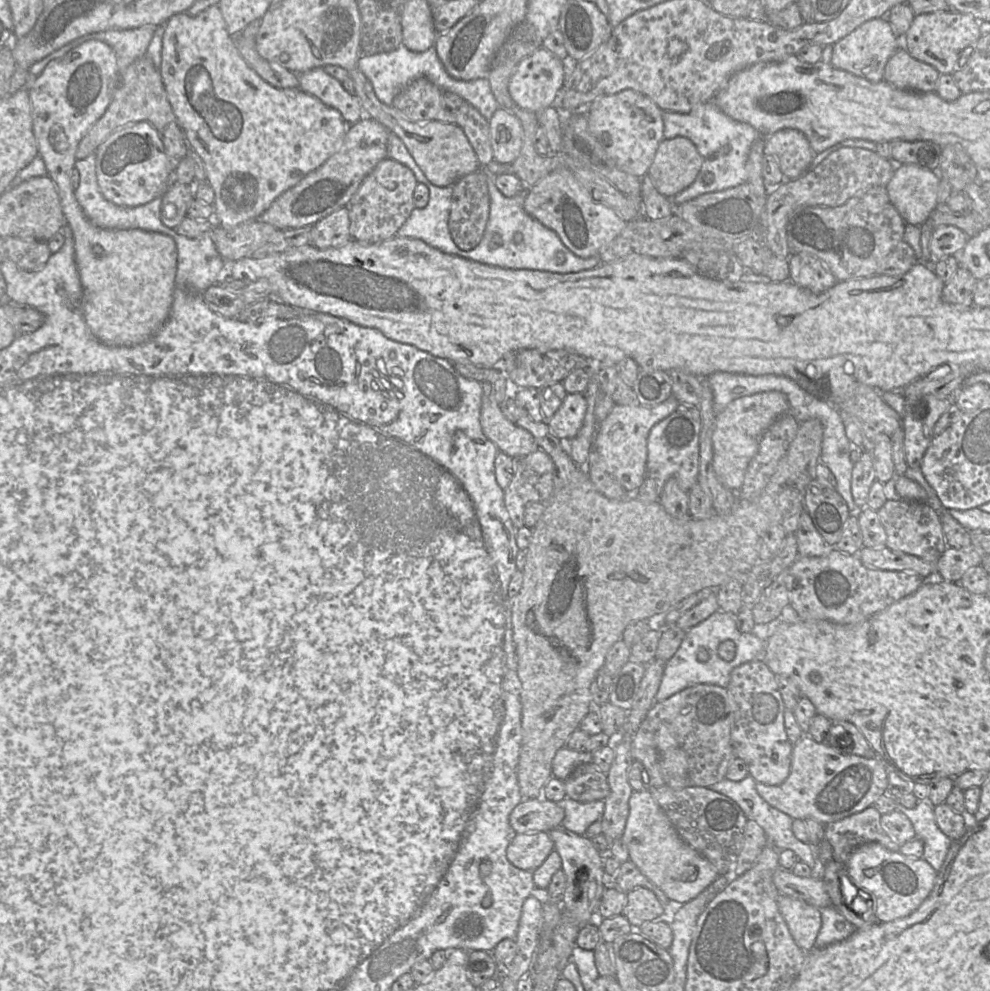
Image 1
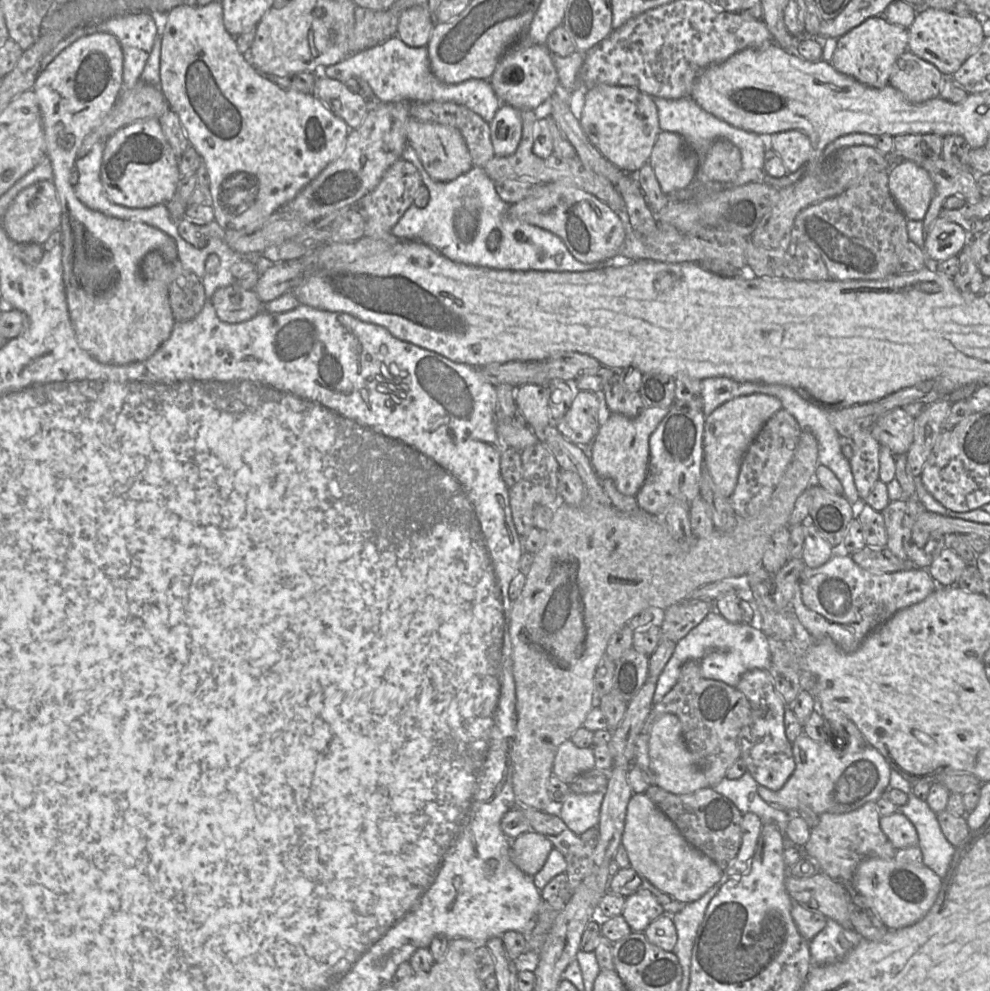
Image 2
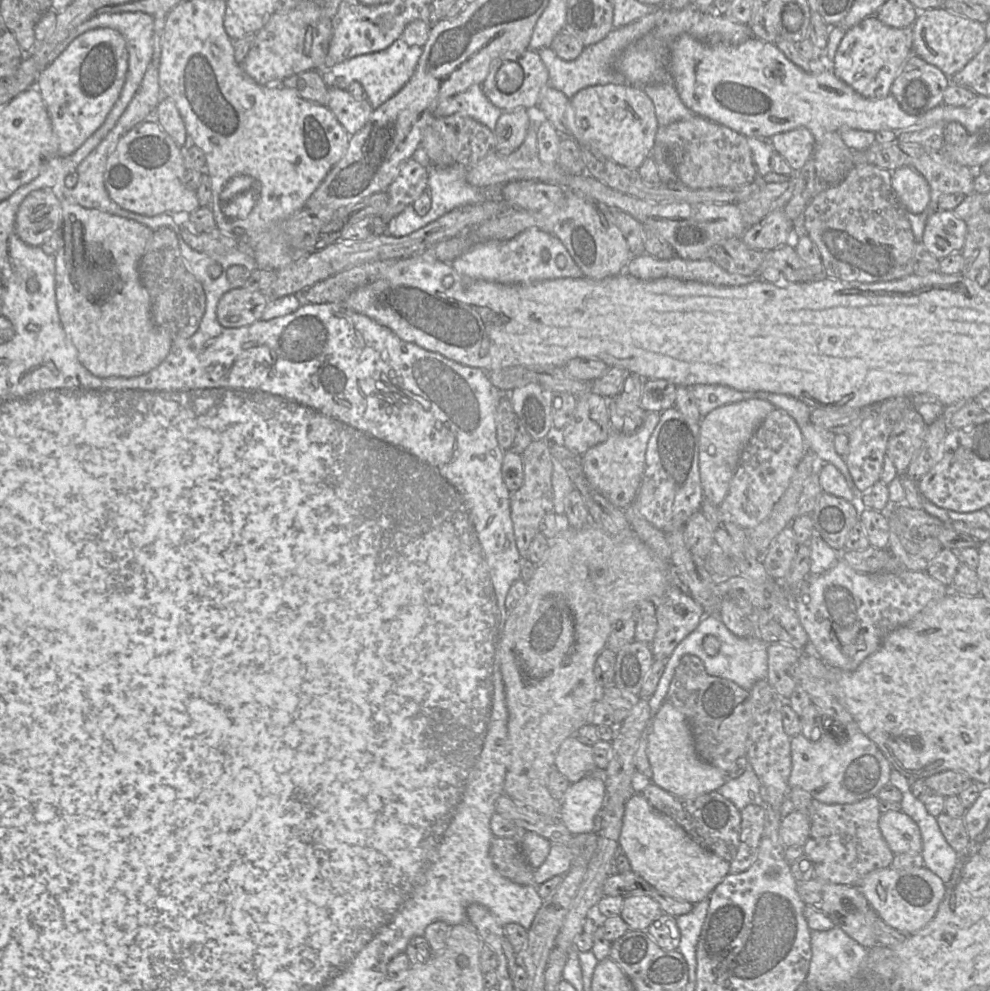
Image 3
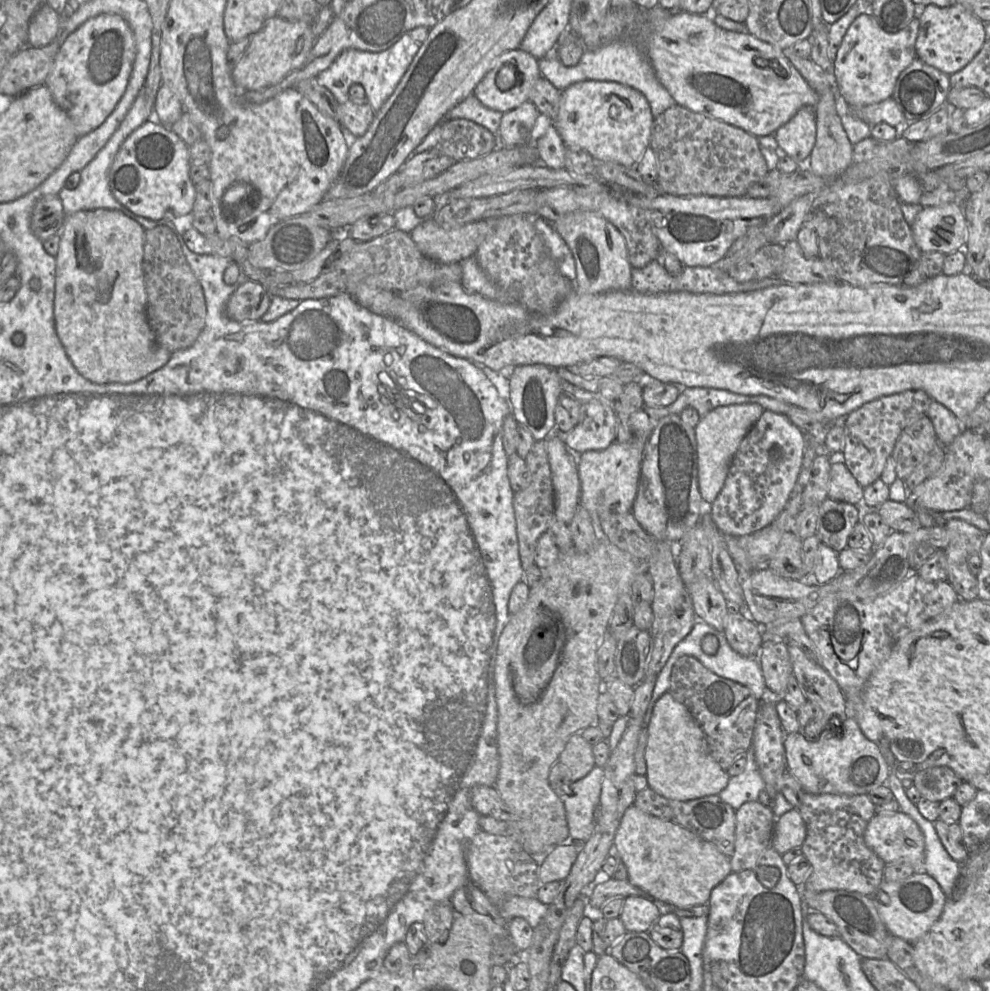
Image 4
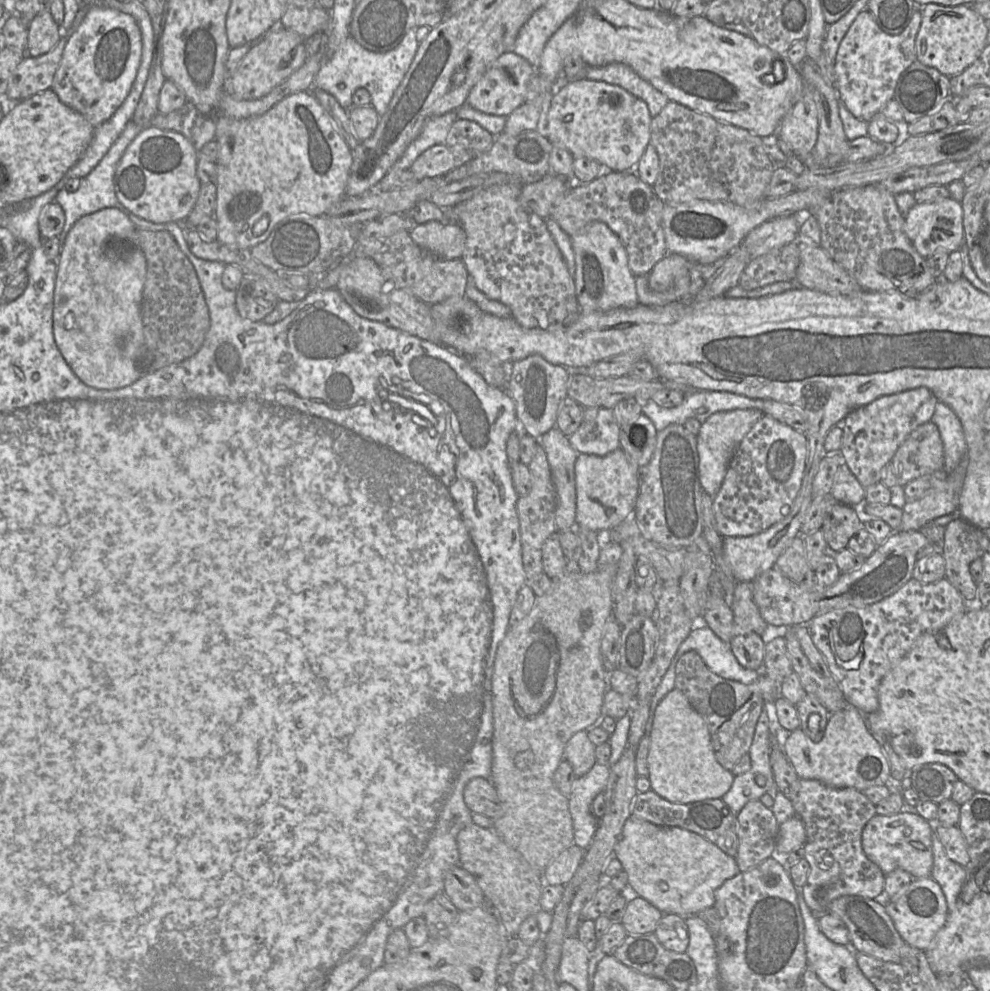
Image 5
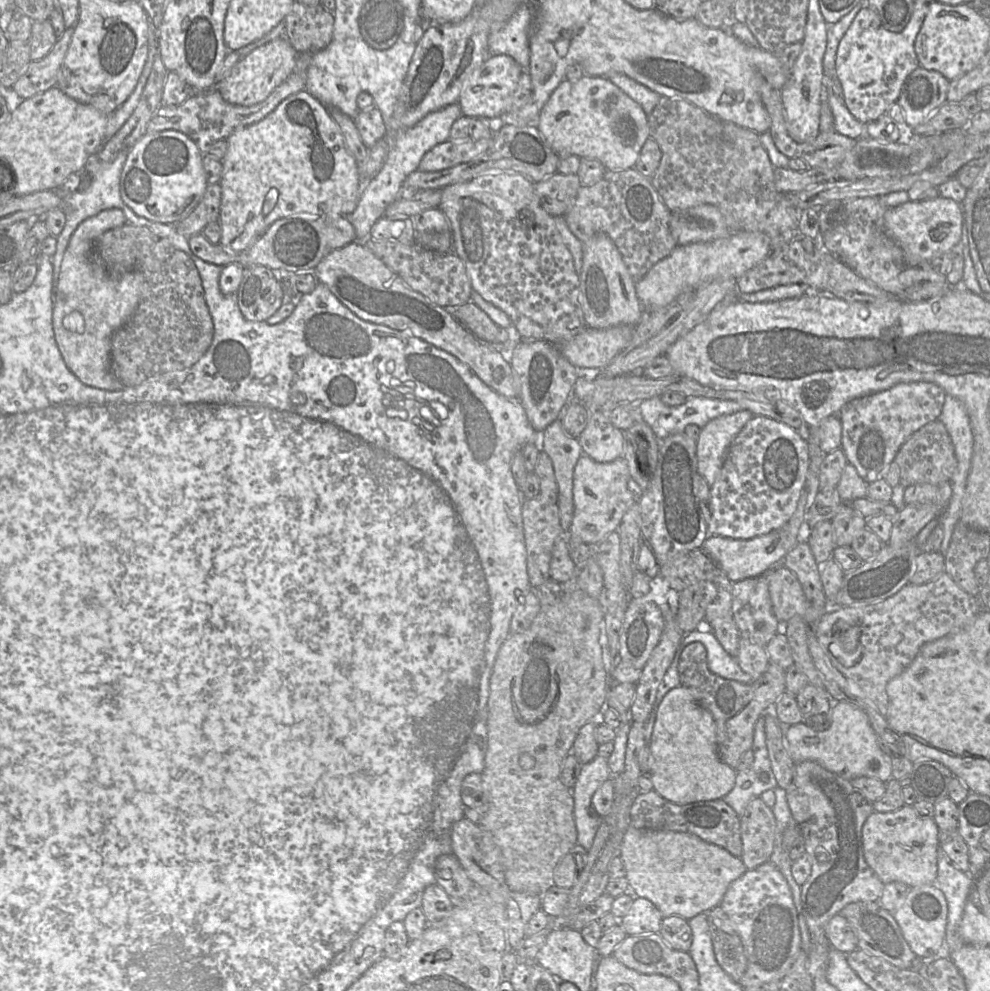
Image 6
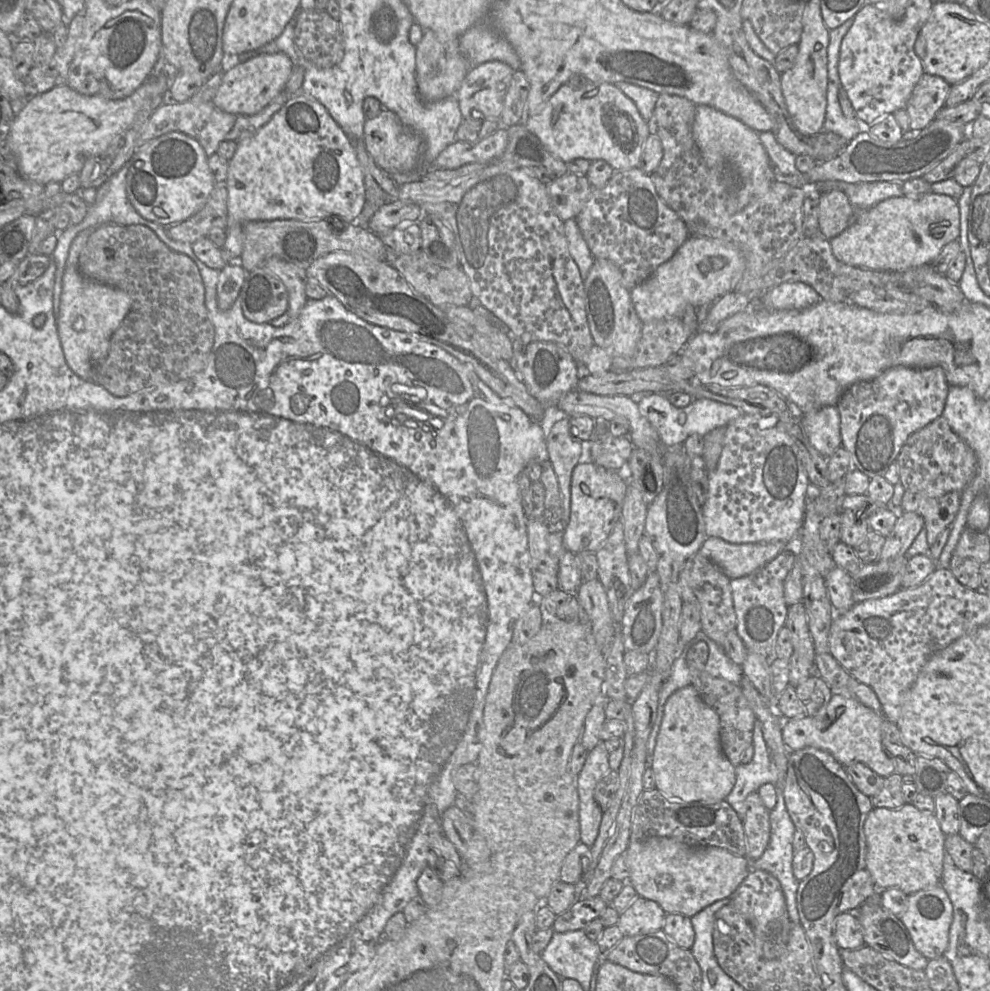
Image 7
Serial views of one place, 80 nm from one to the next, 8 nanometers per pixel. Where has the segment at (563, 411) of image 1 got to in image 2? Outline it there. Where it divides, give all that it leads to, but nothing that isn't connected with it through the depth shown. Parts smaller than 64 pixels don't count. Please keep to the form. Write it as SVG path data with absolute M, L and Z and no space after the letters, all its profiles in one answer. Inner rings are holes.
M577 391L571 408L556 425L565 439L581 447L593 442L601 427L601 397L589 391Z

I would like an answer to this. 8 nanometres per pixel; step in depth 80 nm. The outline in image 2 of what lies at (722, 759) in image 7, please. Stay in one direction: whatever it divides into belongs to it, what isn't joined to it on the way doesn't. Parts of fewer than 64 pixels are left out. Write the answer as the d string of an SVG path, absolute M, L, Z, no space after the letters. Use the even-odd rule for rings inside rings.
M674 714L662 715L652 726L648 742L651 768L656 786L675 794L684 795L709 787L703 773L697 768L682 735L680 720Z

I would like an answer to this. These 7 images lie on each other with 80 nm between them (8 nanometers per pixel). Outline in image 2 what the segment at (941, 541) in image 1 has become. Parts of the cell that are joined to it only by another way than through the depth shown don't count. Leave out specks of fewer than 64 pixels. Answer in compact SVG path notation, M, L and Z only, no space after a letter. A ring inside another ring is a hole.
M908 497L890 501L880 512L887 533L886 547L896 557L907 560L920 569L928 568L945 547L945 537L939 532L933 532L923 547L918 547L912 541L912 527L925 511L927 510L916 497Z

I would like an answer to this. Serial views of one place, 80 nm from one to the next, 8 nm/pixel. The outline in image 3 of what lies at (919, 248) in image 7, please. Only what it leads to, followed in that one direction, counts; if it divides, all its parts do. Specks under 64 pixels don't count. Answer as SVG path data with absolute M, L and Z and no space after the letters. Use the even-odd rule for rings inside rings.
M938 210L926 220L922 244L941 260L955 252L961 252L966 234L966 222L957 218L953 210Z

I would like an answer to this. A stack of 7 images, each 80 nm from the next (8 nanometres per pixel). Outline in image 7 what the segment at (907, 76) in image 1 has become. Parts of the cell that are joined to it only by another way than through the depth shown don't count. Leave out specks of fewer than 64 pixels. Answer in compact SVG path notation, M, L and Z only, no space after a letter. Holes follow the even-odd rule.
M922 74L906 105L911 130L921 131L935 119L937 112L945 106L950 87L940 76Z

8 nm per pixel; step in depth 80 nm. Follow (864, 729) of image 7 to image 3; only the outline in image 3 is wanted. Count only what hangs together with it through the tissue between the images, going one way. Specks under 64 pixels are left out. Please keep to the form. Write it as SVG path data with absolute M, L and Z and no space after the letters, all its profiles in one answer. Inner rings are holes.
M854 720L844 729L846 735L843 742L827 731L816 742L808 740L801 733L790 739L790 789L803 789L814 800L825 804L851 804L876 796L889 783L892 766L880 749L861 732Z

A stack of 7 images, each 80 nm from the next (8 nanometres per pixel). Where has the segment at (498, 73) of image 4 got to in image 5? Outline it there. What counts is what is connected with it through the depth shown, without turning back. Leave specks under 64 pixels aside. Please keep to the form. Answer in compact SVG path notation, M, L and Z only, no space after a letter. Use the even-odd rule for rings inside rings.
M507 51L486 69L470 90L466 103L481 112L507 117L525 102L529 80L535 73L536 68L526 59L512 51Z

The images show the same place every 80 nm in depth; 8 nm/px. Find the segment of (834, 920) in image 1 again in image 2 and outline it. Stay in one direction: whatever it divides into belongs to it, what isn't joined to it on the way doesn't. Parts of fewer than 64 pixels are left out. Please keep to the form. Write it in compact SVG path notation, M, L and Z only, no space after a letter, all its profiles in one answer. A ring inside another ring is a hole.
M832 919L810 942L812 966L836 962L855 948L862 937L854 929L845 929Z

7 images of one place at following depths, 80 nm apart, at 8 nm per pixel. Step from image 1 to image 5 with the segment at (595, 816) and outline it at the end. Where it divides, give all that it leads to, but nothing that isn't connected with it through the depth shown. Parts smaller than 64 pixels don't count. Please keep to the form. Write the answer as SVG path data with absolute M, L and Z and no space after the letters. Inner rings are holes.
M596 762L588 773L575 779L568 796L574 843L584 850L590 846L599 821L592 814L592 802L604 791L609 773L608 764Z

